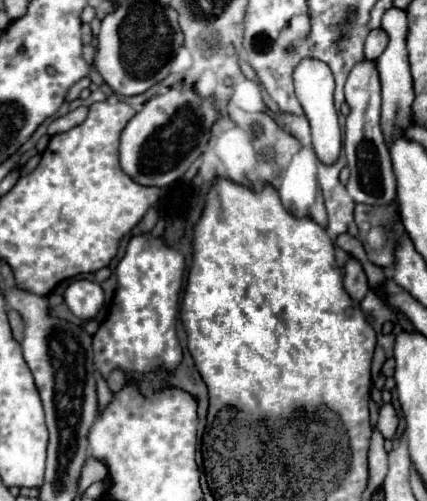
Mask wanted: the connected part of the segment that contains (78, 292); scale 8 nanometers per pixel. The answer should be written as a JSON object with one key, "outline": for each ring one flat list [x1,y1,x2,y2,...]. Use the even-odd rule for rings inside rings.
{"outline":[[91,280,73,282,63,296,69,310,81,320,95,318,99,308,103,306,103,290,97,282,91,282]]}

